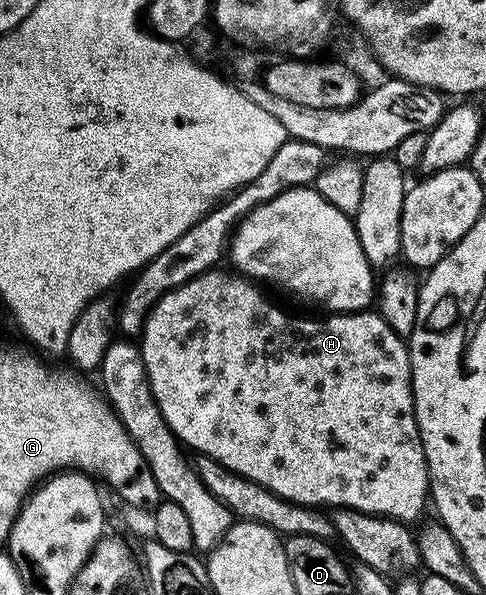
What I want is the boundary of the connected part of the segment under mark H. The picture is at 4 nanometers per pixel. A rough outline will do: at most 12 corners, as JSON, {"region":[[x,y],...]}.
{"region":[[237,271],[140,333],[187,449],[410,526],[430,477],[377,311],[294,320]]}

